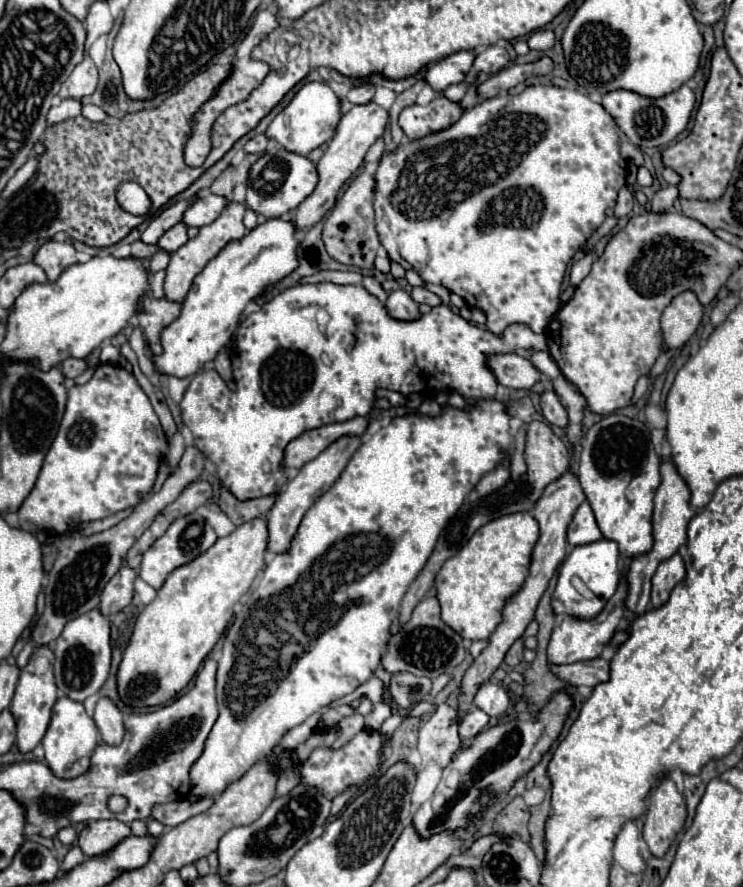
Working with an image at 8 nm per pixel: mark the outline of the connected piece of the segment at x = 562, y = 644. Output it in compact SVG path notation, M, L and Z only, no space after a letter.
M623 556L623 562L625 562L625 566L623 566L623 576L621 576L619 588L609 598L607 606L599 612L599 616L589 618L589 620L565 616L563 622L557 628L553 628L553 634L551 634L551 640L549 640L549 648L547 648L547 660L549 662L553 662L553 664L573 664L573 662L579 662L579 660L593 660L593 658L601 656L605 646L611 642L615 630L621 626L623 614L625 614L625 598L627 598L627 592L629 592L629 586L627 586L627 580L625 580L625 572L627 572L627 566L631 564L631 558Z

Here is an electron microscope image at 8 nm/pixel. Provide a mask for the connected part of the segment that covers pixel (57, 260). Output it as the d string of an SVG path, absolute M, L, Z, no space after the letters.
M49 240L35 252L33 262L45 270L49 282L55 282L67 266L73 266L77 262L75 248L71 244Z

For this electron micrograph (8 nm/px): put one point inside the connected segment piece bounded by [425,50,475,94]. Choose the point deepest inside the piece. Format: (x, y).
(452, 70)

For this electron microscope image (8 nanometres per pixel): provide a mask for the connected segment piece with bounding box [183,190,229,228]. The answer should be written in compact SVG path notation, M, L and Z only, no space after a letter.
M201 190L197 202L185 212L183 222L187 226L197 226L197 228L207 226L207 224L211 224L225 210L227 204L229 204L227 198L211 194L209 190Z

